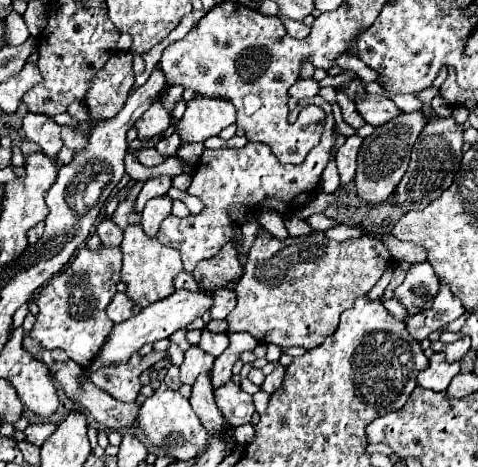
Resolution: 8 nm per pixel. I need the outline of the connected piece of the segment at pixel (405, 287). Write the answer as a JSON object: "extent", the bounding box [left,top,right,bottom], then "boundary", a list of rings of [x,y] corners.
{"extent":[394,262,438,314],"boundary":[[[416,262],[410,266],[410,272],[406,274],[406,280],[398,290],[394,292],[394,298],[398,298],[408,314],[416,314],[422,310],[424,300],[434,298],[438,294],[438,278],[432,272],[430,262]]]}

